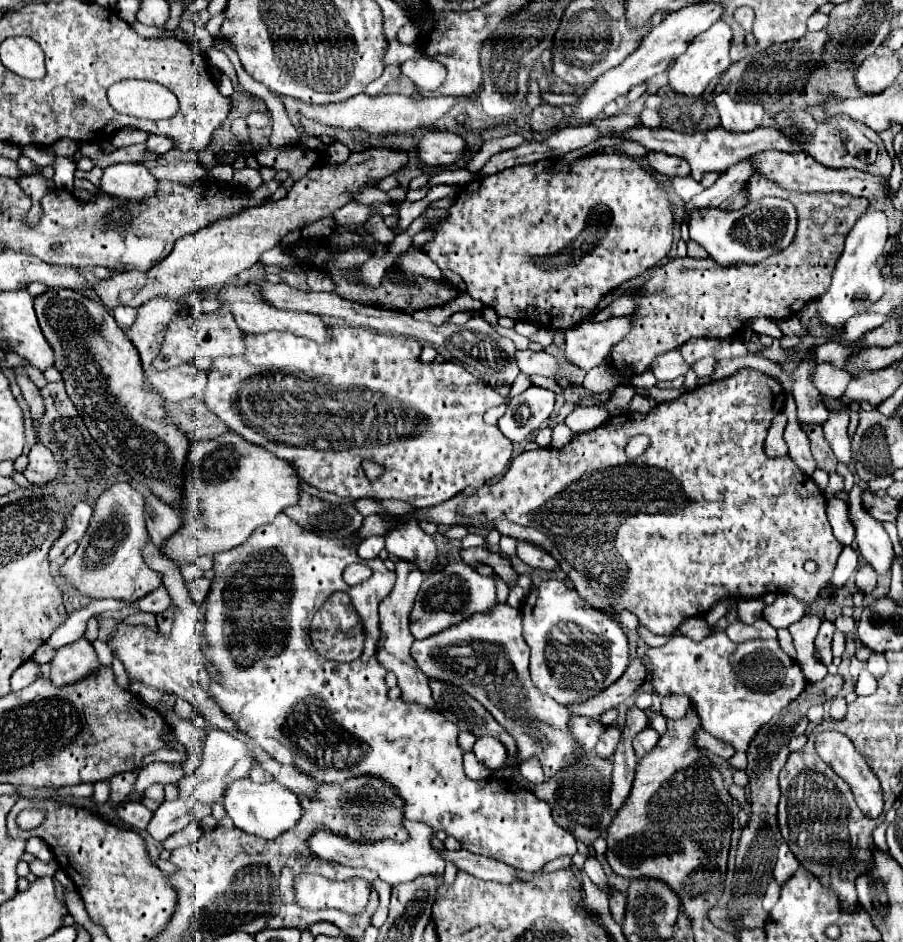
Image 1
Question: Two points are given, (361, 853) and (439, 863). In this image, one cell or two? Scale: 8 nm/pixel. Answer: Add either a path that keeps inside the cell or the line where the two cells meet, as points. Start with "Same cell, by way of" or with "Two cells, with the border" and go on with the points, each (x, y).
Same cell, by way of (400, 861)

